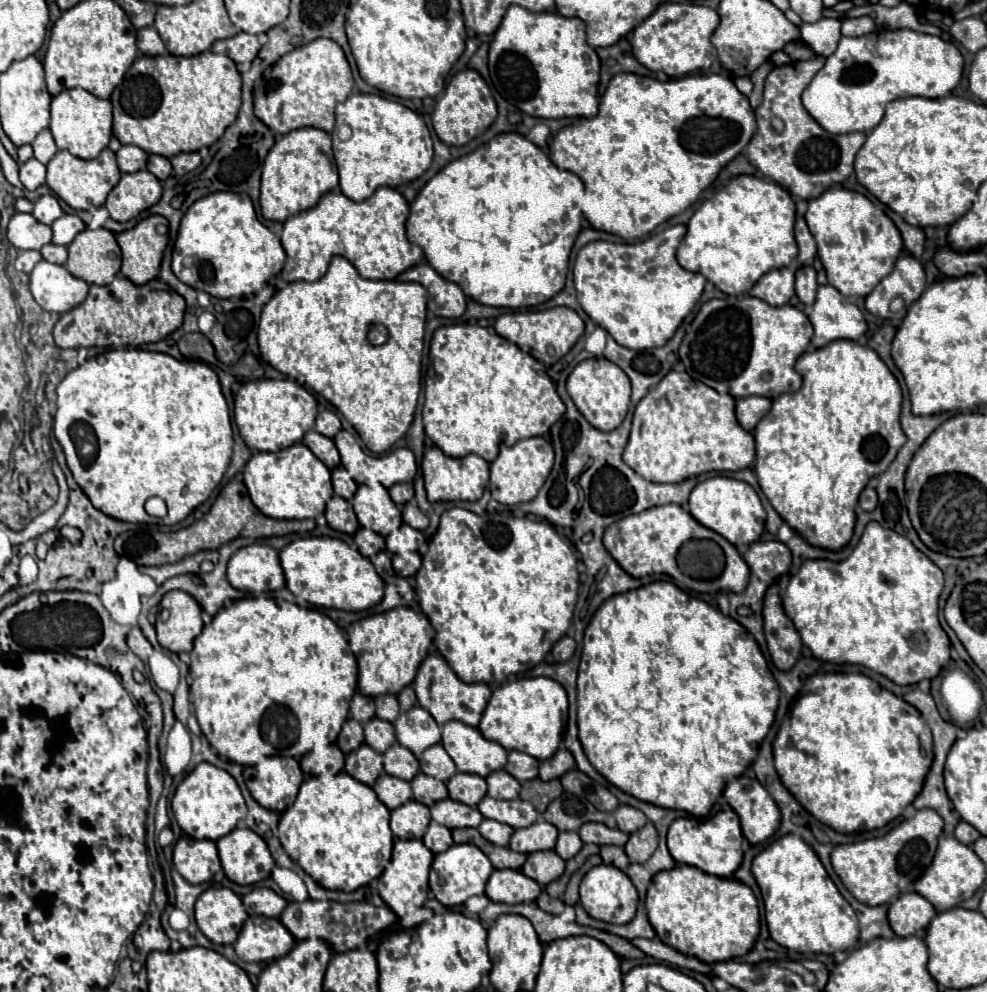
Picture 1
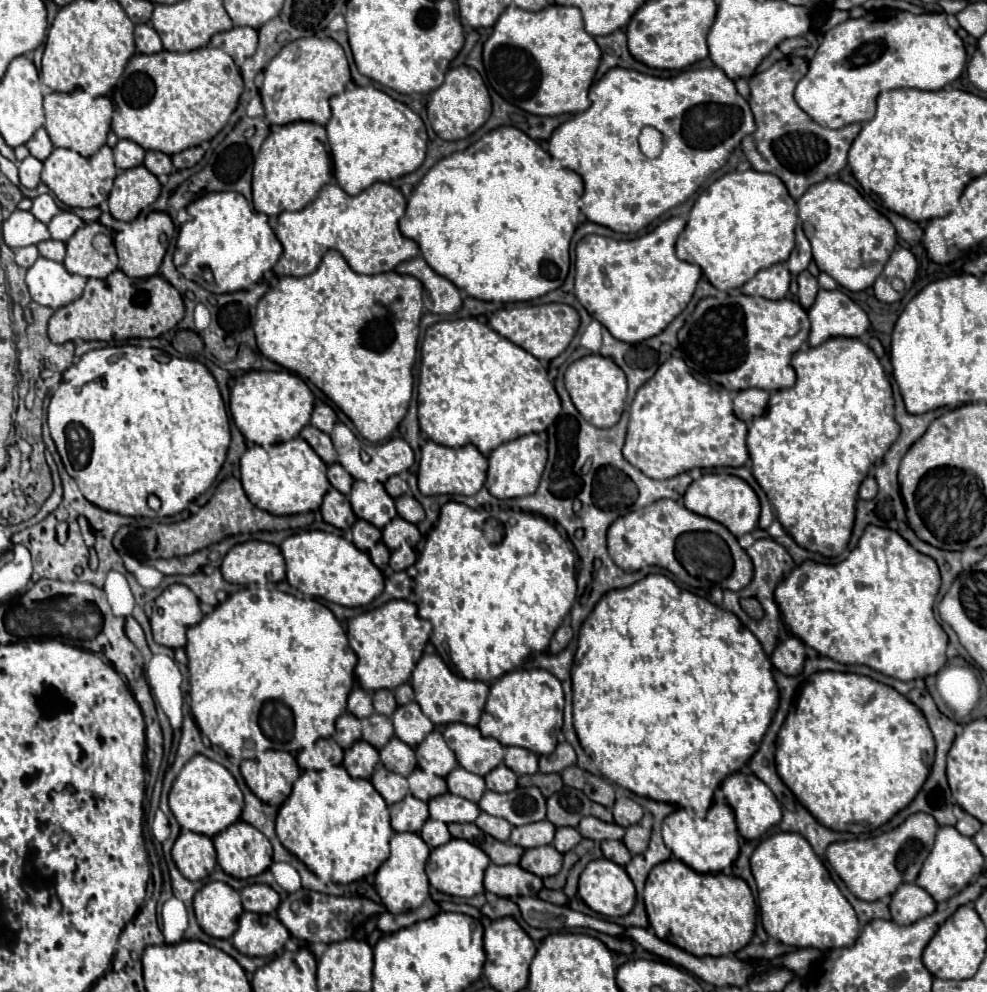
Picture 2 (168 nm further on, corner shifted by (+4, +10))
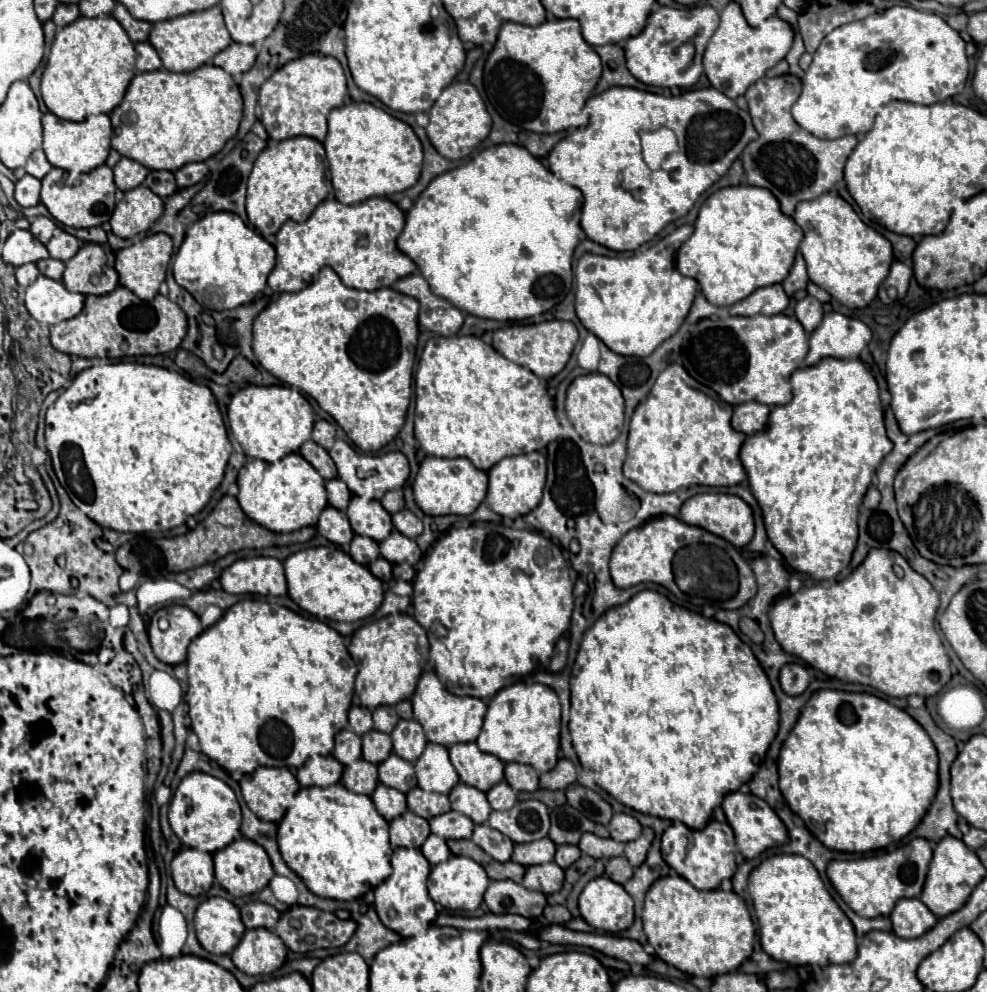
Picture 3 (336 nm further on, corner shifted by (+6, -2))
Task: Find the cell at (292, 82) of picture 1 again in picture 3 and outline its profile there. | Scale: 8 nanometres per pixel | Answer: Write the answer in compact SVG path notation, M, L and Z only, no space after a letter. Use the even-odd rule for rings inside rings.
M306 54L280 66L258 91L256 117L272 140L286 140L292 136L310 136L324 140L328 132L326 116L332 108L346 100L346 76L340 62L332 56Z

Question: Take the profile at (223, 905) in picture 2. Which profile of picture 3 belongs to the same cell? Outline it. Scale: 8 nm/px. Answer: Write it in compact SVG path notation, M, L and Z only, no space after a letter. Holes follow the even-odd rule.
M220 896L208 898L196 908L194 926L198 942L210 954L230 954L246 930L238 908Z

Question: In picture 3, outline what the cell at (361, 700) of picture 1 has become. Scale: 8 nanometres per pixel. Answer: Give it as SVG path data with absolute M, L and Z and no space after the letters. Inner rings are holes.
M352 706L348 712L348 728L354 730L356 734L366 734L368 730L372 730L372 712L364 706Z

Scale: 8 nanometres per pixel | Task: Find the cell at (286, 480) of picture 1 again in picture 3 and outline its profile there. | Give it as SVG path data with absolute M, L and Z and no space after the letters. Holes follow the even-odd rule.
M294 452L280 462L264 462L264 460L248 460L244 468L238 472L238 502L242 510L260 526L272 532L294 532L304 526L314 526L318 522L320 512L328 506L324 478L308 466L302 454Z

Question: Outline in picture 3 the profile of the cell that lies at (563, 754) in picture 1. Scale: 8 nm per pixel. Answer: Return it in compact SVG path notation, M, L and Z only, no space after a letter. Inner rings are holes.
M560 758L550 772L540 774L540 786L548 790L564 790L574 782L576 782L576 766L568 758Z

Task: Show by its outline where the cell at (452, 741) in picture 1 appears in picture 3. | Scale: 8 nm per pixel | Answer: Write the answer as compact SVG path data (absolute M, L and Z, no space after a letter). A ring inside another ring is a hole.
M476 742L454 744L448 748L448 752L460 780L468 786L488 792L496 782L504 778L504 762L492 754L480 752Z

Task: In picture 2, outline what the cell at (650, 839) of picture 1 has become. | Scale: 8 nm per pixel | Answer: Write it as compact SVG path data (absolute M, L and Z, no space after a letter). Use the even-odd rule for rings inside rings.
M646 812L638 824L626 828L626 836L622 842L626 844L626 848L632 854L642 854L642 850L646 850L646 846L648 846L650 830L652 830L652 814Z

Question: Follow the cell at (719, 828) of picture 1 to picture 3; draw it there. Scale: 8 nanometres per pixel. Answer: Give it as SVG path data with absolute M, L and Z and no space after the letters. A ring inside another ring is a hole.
M716 820L708 822L702 830L692 830L682 822L674 822L662 834L662 858L698 890L714 890L724 878L732 878L736 872L736 842L732 828Z

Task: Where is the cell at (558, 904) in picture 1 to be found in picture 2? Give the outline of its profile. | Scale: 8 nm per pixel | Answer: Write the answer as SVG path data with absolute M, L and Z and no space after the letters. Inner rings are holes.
M542 888L540 894L538 894L542 900L546 902L552 902L552 904L560 904L560 906L566 906L568 904L568 898L562 890L548 890L548 888Z

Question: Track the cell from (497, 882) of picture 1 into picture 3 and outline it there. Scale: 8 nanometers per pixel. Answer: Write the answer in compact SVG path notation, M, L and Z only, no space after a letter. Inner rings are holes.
M512 880L490 882L484 902L494 914L520 914L526 918L540 918L546 906L546 894L526 890Z

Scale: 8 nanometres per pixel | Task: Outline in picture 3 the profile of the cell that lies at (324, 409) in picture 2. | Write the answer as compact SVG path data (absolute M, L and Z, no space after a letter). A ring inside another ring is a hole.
M318 420L318 422L314 424L312 440L314 440L316 444L324 446L326 450L330 450L330 448L332 448L332 442L336 440L336 430L334 430L334 426L332 426L330 422L326 422L326 420Z

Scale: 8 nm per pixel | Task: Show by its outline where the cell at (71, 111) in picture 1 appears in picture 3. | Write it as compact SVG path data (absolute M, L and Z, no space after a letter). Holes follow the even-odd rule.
M48 112L48 114L44 114L44 116L40 116L40 124L42 117L42 126L44 126L44 144L40 144L40 148L42 145L42 150L46 152L46 156L48 156L48 162L52 164L52 166L56 166L56 168L64 168L64 170L78 170L78 172L90 172L90 170L94 170L96 166L100 166L100 164L104 164L106 162L106 158L108 158L108 152L110 152L110 134L112 134L112 128L110 128L110 118L106 116L106 114L100 114L100 116L96 116L94 120L84 120L84 122L70 122L70 120L64 120L64 118L58 118L58 116L54 116L52 112Z

